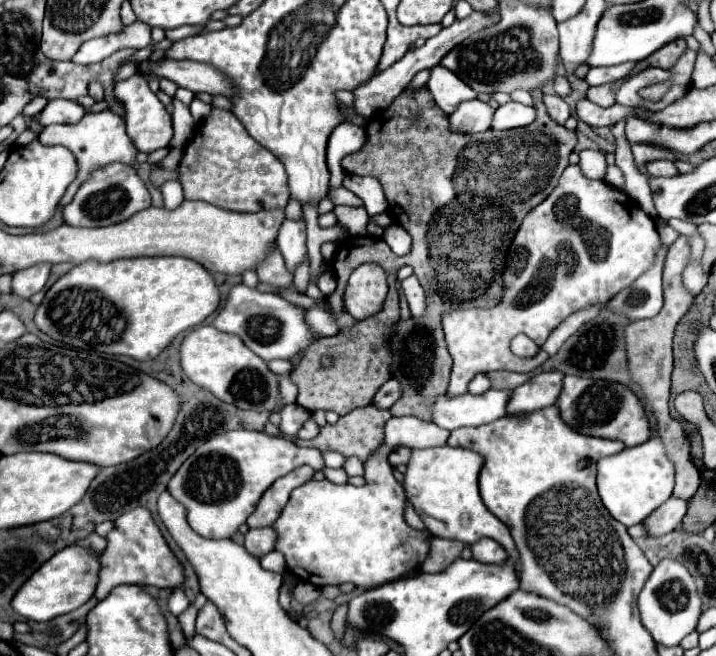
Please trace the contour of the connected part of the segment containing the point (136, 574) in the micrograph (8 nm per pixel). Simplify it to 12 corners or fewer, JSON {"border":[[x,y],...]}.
{"border":[[149,509],[117,517],[95,591],[175,589],[183,565]]}

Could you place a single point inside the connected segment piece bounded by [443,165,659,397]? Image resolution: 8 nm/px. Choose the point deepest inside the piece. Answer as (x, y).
(586, 242)

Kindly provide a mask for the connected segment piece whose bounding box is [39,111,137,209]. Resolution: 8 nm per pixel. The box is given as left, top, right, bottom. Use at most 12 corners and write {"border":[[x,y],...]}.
{"border":[[87,113],[75,125],[43,129],[43,145],[63,145],[79,161],[79,177],[59,209],[109,163],[135,163],[137,149],[123,119]]}

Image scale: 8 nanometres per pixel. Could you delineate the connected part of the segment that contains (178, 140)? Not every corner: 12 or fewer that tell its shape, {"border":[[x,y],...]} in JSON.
{"border":[[171,103],[171,147],[183,149],[193,137],[195,121],[187,105]]}

